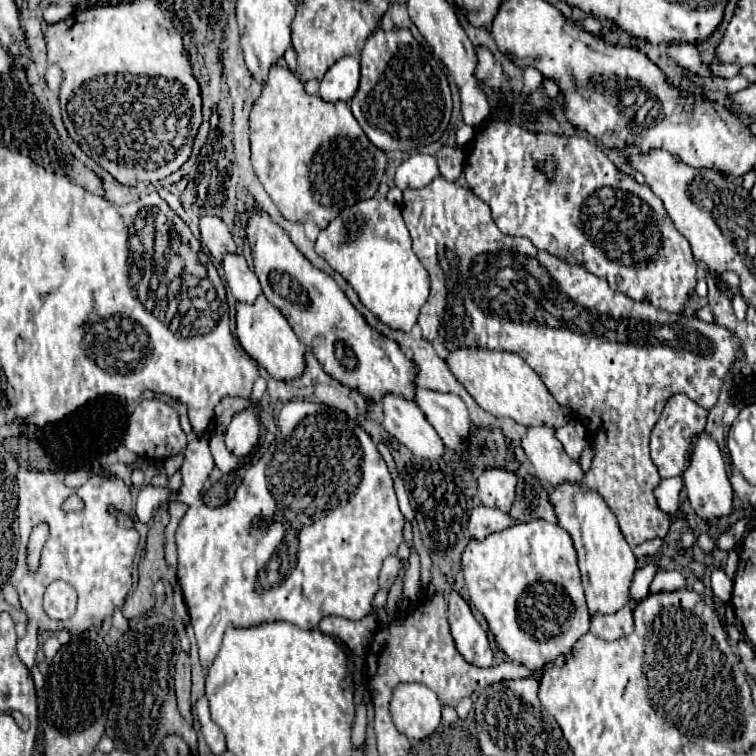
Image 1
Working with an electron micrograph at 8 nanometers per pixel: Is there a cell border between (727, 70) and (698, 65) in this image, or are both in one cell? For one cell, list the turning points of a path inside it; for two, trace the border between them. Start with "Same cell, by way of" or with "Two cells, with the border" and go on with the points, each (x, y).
Two cells, with the border (707, 62), (707, 65), (708, 67), (710, 67), (710, 70), (714, 71), (714, 73), (716, 73), (716, 75), (719, 76), (719, 78)

